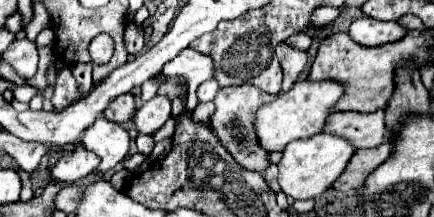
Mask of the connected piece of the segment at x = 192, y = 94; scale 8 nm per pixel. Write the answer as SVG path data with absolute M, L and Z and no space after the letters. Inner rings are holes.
M186 48L162 68L164 76L184 76L188 80L186 109L192 112L198 104L198 86L212 78L212 60L200 52Z

